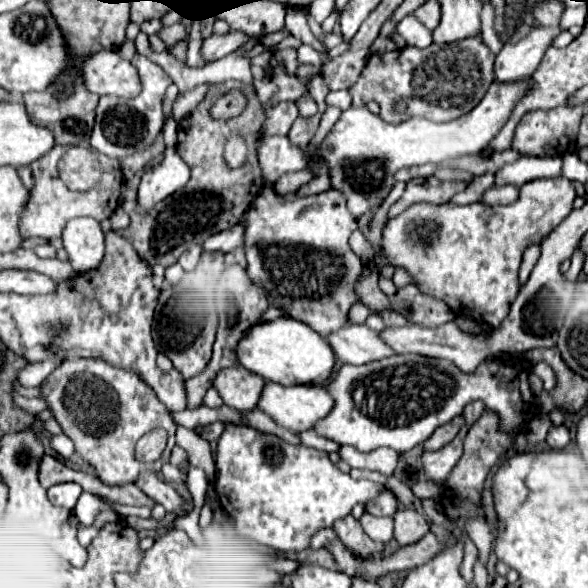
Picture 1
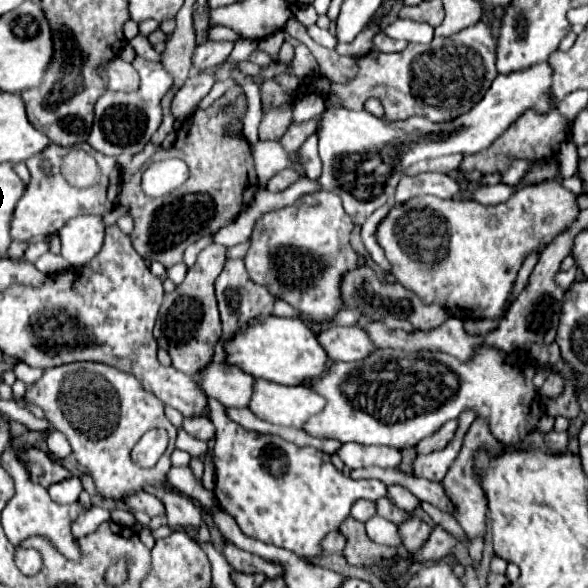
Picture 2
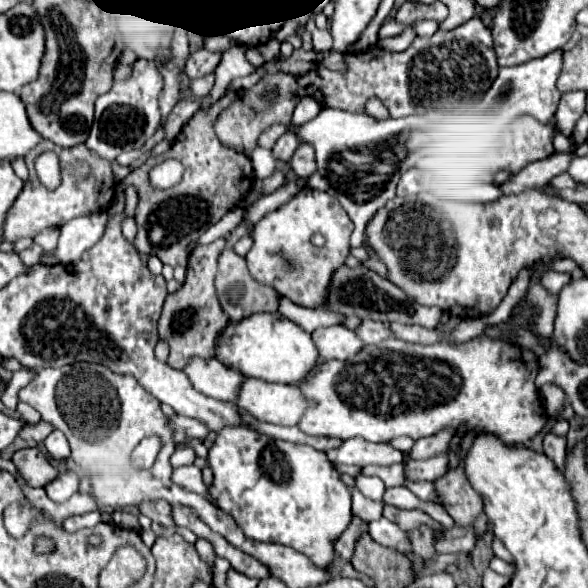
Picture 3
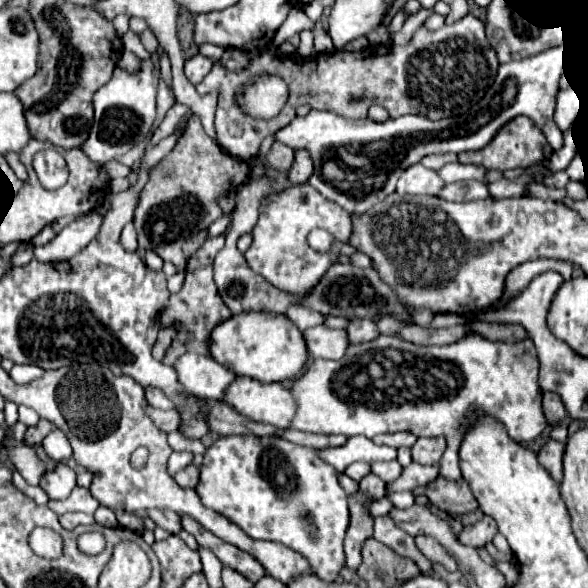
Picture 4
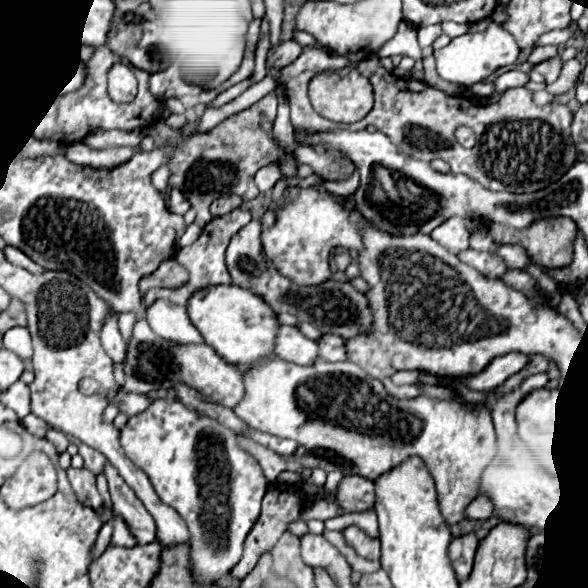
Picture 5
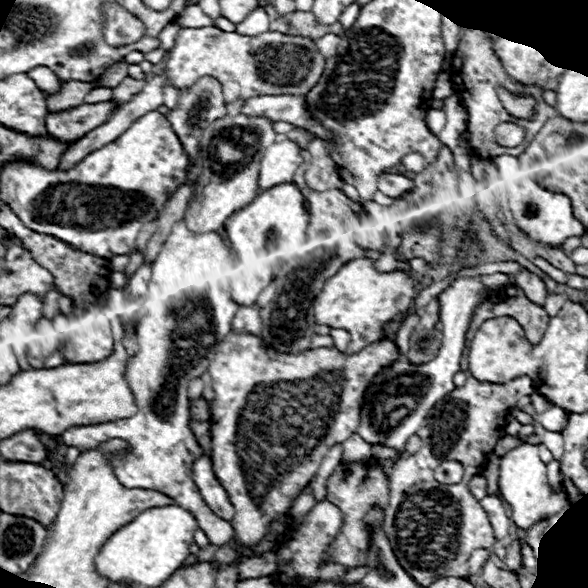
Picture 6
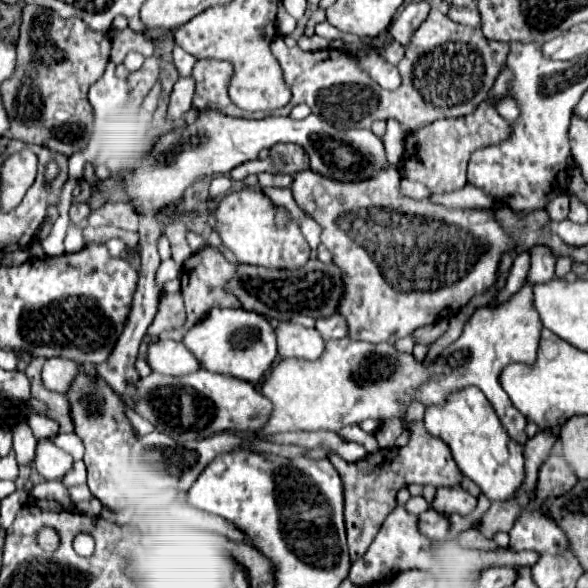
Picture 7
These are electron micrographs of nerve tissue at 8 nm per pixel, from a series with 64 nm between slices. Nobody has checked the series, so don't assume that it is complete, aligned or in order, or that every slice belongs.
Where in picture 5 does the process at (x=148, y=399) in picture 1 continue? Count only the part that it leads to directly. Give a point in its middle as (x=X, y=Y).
(x=65, y=318)

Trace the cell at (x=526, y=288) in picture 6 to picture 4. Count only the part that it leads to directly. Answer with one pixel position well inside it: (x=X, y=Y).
(x=198, y=67)

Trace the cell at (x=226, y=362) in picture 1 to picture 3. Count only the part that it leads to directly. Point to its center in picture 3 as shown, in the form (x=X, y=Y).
(x=241, y=297)

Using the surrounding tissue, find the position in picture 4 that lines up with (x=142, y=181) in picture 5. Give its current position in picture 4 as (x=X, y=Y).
(x=110, y=250)

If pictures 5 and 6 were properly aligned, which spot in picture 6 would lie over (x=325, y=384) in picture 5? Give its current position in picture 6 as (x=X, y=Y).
(x=206, y=319)

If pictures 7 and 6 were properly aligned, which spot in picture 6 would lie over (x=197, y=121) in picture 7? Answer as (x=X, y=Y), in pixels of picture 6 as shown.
(x=496, y=282)

